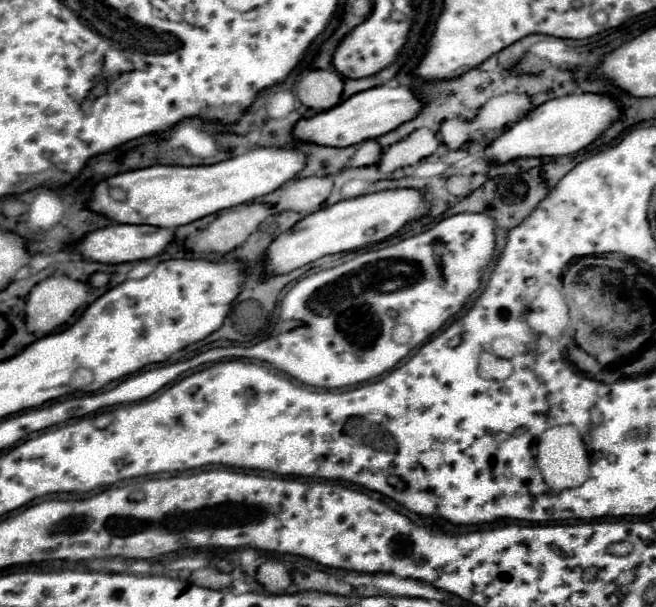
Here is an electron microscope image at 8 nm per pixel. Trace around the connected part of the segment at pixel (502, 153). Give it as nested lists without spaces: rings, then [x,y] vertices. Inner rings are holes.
[[[569,94],[553,98],[537,108],[533,108],[525,118],[515,122],[485,148],[485,158],[489,164],[507,164],[517,158],[545,158],[545,156],[565,156],[579,152],[589,146],[603,130],[607,130],[613,120],[621,114],[619,104],[611,96],[603,94]]]

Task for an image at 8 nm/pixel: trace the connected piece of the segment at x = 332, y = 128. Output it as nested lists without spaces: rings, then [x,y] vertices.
[[[379,86],[379,88],[365,90],[365,92],[357,92],[351,98],[347,98],[345,102],[341,102],[325,112],[319,112],[311,118],[301,118],[291,128],[291,136],[297,142],[309,142],[309,144],[331,146],[331,148],[345,148],[345,146],[353,146],[363,140],[377,138],[381,134],[395,130],[399,124],[415,118],[419,110],[421,110],[421,104],[409,88],[405,88],[405,86],[395,86],[395,88]]]

